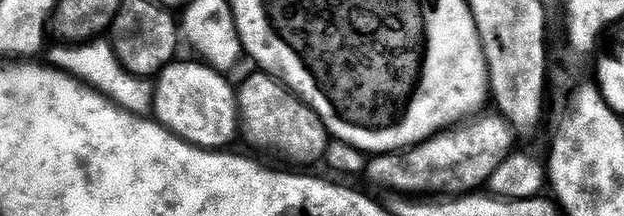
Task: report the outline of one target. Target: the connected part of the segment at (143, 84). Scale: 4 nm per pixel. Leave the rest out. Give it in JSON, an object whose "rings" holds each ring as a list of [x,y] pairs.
{"rings":[[[100,38],[85,44],[59,47],[63,48],[52,50],[52,61],[50,61],[58,71],[82,82],[88,89],[94,90],[99,95],[106,97],[116,107],[134,116],[143,116],[152,111],[152,85],[146,79],[134,76],[131,72],[126,72],[106,39]]]}

